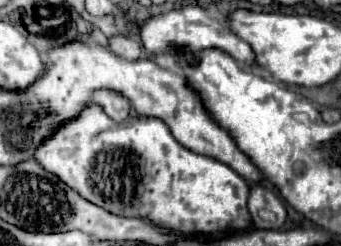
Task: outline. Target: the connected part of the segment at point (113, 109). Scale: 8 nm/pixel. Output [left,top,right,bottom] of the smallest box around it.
[91,90,131,122]

